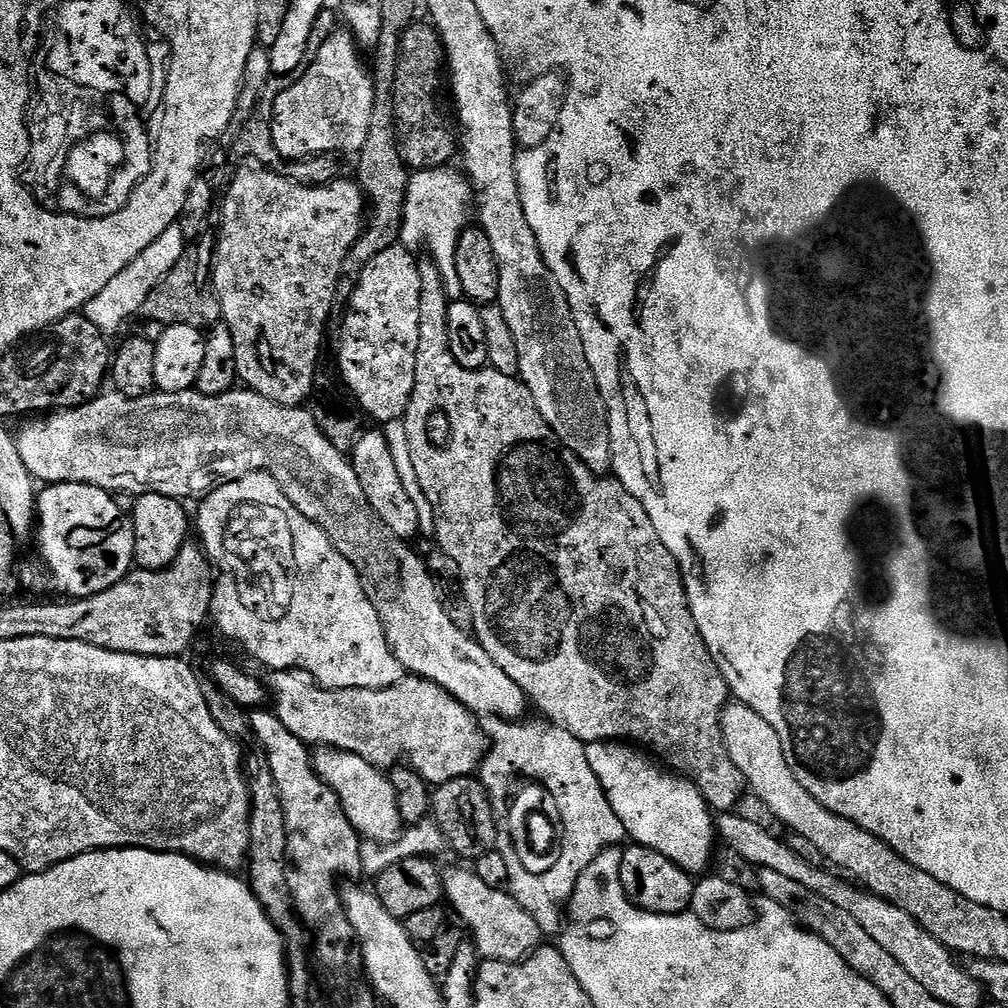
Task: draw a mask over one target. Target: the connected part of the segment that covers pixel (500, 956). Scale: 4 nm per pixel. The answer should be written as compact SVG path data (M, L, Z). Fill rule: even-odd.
M464 868L445 871L443 877L447 903L452 903L453 910L468 923L467 931L475 943L476 951L484 960L516 962L536 951L542 939L540 927L535 915L523 908L515 895L507 896L504 888L486 886L486 882L482 882L482 878L469 869L468 872Z

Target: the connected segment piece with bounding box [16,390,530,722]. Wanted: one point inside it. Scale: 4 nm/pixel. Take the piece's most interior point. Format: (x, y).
(179, 444)

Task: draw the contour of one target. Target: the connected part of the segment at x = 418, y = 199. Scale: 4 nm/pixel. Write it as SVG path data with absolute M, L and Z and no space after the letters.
M452 166L435 170L416 170L409 175L406 202L403 210L403 226L400 241L403 247L413 247L414 231L417 228L428 239L432 247L431 259L436 261L442 274L445 292L452 294L459 289L456 277L456 247L458 238L465 228L469 227L468 207L474 204L474 188L467 175L458 173Z

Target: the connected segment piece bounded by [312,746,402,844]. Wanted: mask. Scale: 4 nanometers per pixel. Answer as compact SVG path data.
M323 746L312 752L312 765L316 767L322 782L326 782L326 786L330 786L334 794L338 794L346 818L350 818L361 837L386 844L399 836L402 821L398 810L398 794L391 779L381 769L366 762L366 758L358 758L358 754L353 752Z

